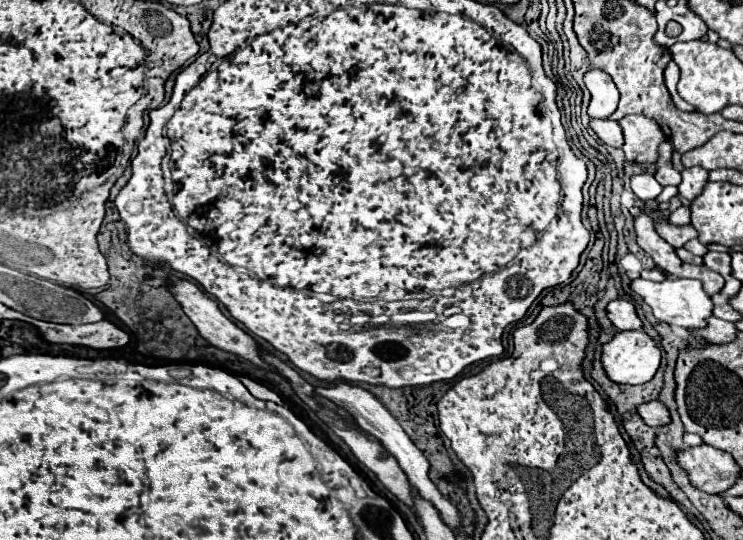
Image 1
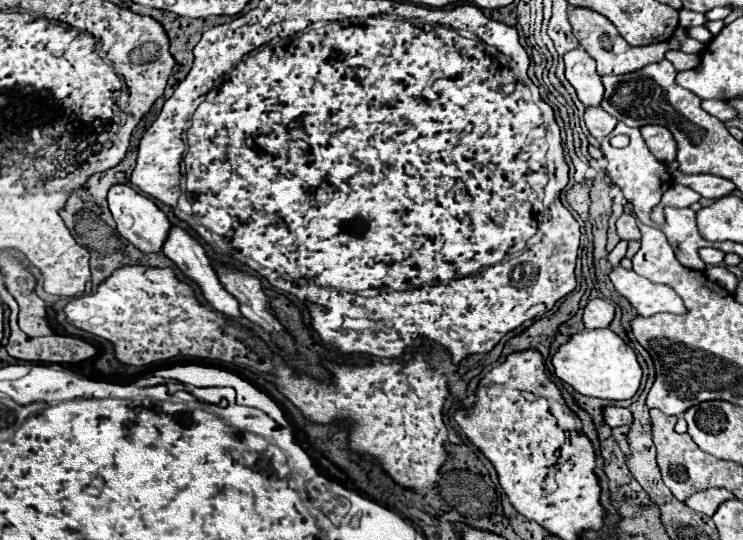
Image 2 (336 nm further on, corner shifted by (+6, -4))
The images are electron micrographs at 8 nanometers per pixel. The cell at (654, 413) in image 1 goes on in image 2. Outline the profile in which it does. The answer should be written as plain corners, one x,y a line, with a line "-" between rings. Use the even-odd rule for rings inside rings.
604,408
604,420
610,428
618,428
618,426
630,426
632,424
632,412
628,408

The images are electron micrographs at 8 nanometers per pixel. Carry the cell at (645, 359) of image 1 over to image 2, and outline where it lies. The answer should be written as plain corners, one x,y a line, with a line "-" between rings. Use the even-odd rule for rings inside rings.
610,328
582,330
574,334
564,346
558,348
552,358
552,366
562,382
570,384
580,394
594,398
630,400
638,392
642,380
642,368
634,350

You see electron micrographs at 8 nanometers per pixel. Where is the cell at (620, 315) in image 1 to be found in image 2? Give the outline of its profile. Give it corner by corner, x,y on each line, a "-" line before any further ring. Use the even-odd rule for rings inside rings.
594,298
584,306
584,326
590,330
608,328
614,318
614,306
610,300

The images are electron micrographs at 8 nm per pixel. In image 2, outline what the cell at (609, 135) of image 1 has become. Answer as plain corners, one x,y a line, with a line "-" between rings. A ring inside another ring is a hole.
594,106
594,108
586,108
584,122
586,122
588,132
600,142
602,138
606,138
614,130
618,120
614,116
610,116
608,112
604,112
600,106

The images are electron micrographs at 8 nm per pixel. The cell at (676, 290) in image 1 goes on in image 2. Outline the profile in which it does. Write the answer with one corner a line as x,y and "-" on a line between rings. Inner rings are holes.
622,266
610,272
610,280
618,294
622,294
640,316
652,316
658,312
670,314
684,314
686,306
682,304
680,296
666,284
654,284
634,270
624,270

